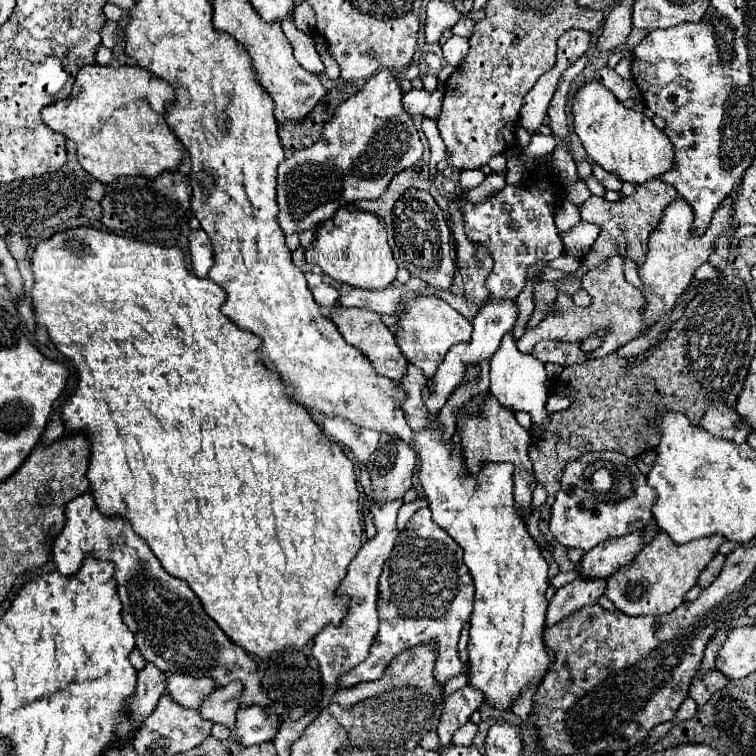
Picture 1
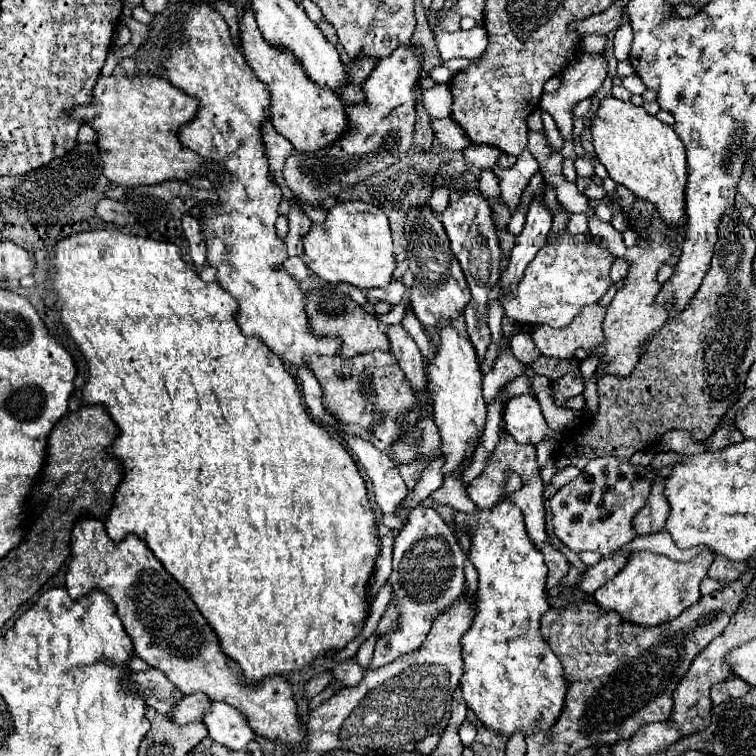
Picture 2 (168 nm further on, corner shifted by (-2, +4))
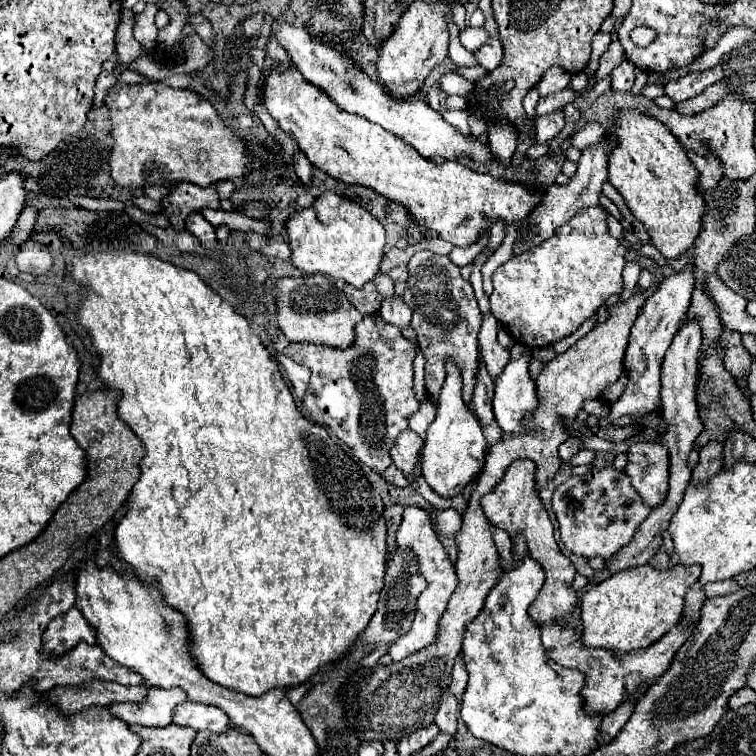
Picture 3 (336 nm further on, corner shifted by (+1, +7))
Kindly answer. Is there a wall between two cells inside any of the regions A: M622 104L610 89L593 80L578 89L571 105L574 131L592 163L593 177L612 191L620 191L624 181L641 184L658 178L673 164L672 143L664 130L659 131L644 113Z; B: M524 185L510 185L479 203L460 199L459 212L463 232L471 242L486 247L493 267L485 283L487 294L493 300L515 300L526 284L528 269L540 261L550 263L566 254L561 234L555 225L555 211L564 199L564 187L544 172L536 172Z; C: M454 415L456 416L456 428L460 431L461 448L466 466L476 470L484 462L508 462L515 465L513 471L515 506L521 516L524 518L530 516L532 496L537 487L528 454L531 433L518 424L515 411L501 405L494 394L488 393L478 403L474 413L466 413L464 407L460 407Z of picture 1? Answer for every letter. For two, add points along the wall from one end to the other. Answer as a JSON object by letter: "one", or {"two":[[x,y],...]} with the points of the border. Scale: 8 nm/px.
{"A":{"two":[[592,163],[597,163],[603,168],[612,171],[623,181]]},"B":"one","C":"one"}

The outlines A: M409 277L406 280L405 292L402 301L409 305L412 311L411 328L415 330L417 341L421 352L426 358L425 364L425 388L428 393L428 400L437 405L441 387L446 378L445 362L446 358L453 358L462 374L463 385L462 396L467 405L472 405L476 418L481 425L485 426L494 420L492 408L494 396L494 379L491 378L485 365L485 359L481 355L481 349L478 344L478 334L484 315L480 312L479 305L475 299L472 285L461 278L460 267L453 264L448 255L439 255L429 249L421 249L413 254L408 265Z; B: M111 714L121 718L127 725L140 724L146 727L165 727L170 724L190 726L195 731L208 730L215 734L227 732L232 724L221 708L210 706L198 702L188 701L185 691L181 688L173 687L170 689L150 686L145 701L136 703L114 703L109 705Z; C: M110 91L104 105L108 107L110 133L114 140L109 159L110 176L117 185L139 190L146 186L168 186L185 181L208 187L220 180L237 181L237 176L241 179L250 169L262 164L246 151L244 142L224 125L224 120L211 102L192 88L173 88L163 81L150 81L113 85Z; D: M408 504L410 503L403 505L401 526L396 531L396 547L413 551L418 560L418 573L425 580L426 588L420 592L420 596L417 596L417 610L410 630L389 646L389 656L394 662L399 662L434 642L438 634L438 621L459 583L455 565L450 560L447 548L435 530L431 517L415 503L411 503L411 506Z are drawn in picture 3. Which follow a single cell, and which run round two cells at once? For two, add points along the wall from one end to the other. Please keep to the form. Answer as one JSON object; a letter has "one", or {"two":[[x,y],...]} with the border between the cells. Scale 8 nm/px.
{"A":{"two":[[480,354],[477,357],[471,403]]},"B":{"two":[[187,701],[183,701],[174,710],[172,714],[173,723]]},"C":"one","D":"one"}

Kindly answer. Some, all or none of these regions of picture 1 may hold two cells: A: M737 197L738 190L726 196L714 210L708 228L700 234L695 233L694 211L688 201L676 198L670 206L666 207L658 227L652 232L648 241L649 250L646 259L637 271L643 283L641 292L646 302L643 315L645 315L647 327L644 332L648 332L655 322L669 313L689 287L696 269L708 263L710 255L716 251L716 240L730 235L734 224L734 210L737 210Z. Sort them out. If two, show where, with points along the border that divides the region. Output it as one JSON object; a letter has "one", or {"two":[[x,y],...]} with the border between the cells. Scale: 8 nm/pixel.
{"A":"one"}

